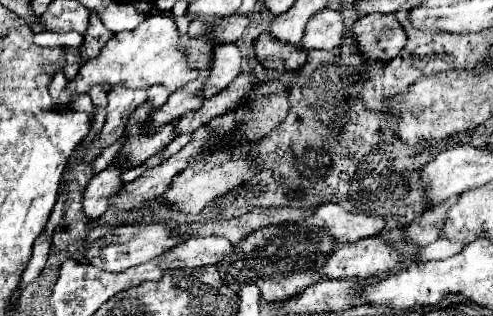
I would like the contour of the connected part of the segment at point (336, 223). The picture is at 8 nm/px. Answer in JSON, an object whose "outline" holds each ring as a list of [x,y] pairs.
{"outline":[[[323,204],[313,216],[309,216],[305,226],[321,226],[339,242],[355,242],[357,238],[367,238],[379,234],[387,218],[385,216],[367,216],[359,212],[347,212],[339,204]]]}

